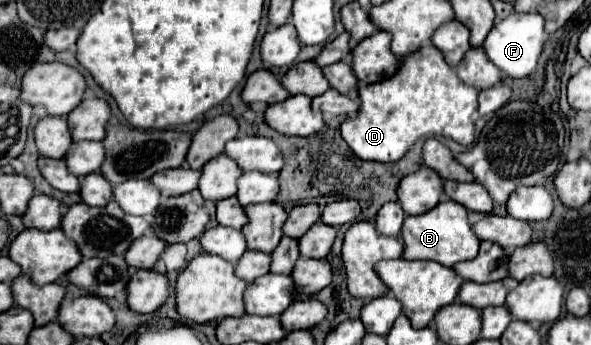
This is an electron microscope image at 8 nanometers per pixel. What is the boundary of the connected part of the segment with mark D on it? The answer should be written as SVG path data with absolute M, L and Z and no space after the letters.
M422 46L414 56L402 60L396 76L360 90L360 112L356 118L344 120L340 132L358 158L374 162L398 162L424 136L446 136L470 146L478 118L478 94L478 88L458 78L436 46Z

